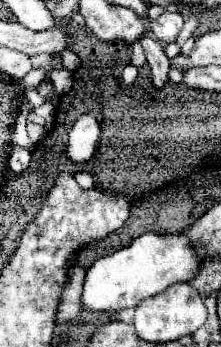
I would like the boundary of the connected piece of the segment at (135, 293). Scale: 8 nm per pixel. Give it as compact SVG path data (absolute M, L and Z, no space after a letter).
M145 233L129 247L119 249L103 259L97 259L83 283L83 307L91 311L121 311L137 307L141 299L163 293L175 283L189 283L203 269L205 255L199 253L187 235L157 235Z

